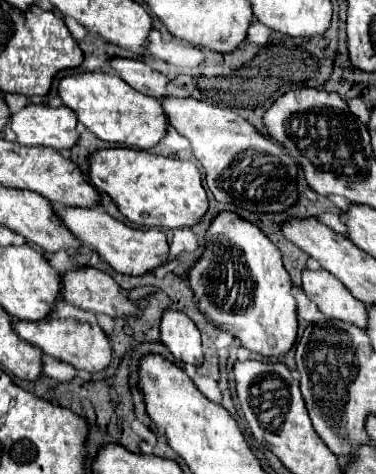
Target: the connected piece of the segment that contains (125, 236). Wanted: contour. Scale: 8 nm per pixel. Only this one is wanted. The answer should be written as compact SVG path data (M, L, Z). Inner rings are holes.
M59 208L55 210L57 218L69 228L75 238L79 238L83 244L87 244L93 252L97 252L111 268L115 268L121 274L145 274L153 268L167 262L169 244L165 238L165 232L159 232L157 228L151 228L151 232L143 232L137 228L131 228L123 222L117 222L101 208Z

